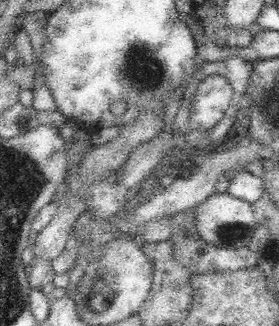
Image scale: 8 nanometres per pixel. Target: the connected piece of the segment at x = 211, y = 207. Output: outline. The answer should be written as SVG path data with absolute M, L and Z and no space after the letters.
M214 191L208 198L204 199L204 202L197 204L193 209L192 222L196 224L196 230L200 235L200 238L204 242L210 243L219 247L241 247L246 245L254 234L254 230L257 227L254 211L251 204L242 199L236 198L230 194L218 193Z

